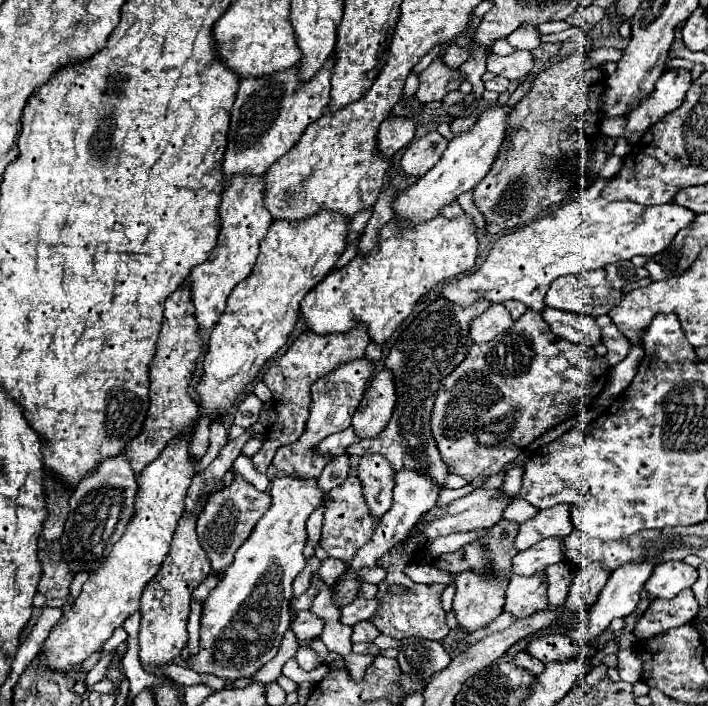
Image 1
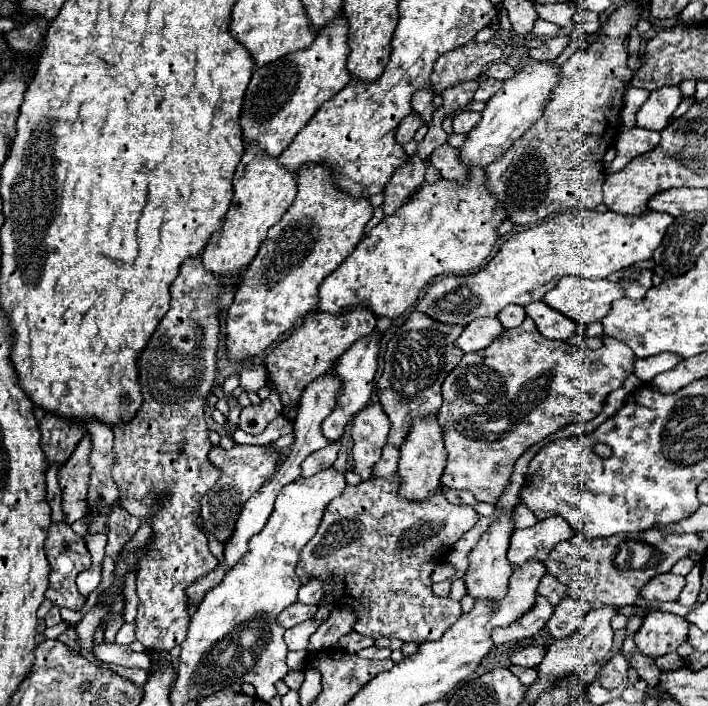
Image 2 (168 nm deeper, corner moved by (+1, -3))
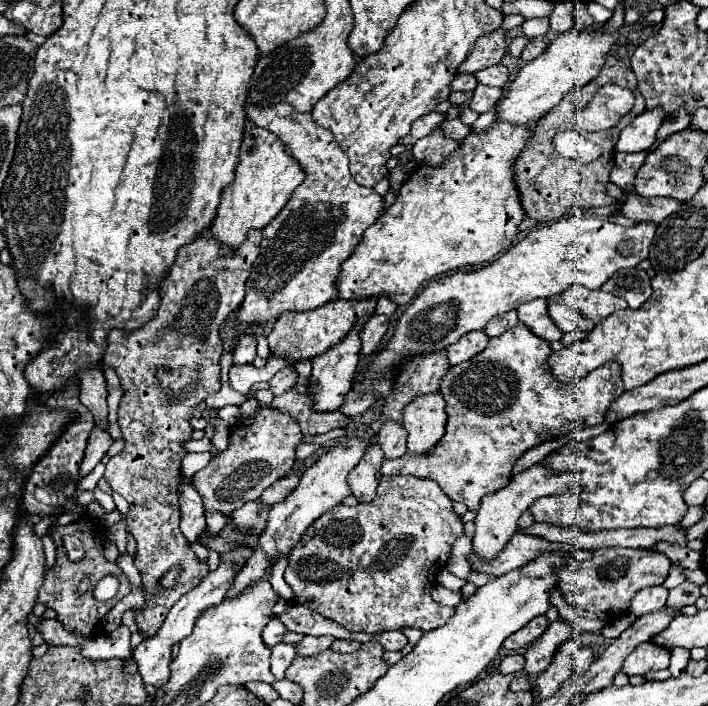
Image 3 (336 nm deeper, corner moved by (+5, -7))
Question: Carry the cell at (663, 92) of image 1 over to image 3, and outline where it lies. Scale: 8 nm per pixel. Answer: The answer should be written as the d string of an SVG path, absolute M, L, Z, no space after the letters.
M644 111L620 133L620 139L618 139L614 149L618 153L646 151L654 143L656 131L660 125L662 125L660 111Z

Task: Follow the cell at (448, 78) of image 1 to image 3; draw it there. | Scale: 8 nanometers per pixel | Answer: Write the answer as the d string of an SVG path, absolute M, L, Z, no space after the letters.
M496 29L492 33L486 33L486 35L478 37L474 51L458 67L458 73L476 73L476 71L486 69L490 65L496 65L506 55L506 49L508 49L508 39L506 39L504 29Z

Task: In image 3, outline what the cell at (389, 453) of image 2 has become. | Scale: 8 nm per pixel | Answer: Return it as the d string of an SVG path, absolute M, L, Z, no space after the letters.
M386 421L378 431L378 445L386 459L396 459L406 453L406 429L400 421Z

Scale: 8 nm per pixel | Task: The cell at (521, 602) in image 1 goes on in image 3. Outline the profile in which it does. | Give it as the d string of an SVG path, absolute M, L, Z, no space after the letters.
M544 615L532 619L524 629L516 631L516 635L510 635L506 641L504 641L504 647L506 649L522 649L522 647L528 647L530 643L534 643L548 627L548 621Z

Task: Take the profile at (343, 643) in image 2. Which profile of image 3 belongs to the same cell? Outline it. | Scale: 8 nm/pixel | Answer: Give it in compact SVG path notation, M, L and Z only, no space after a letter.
M334 641L330 645L330 649L336 653L354 653L360 649L360 643L356 643L356 641Z

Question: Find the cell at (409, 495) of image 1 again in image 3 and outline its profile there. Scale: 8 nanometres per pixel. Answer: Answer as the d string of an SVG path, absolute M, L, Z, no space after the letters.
M436 393L420 395L402 411L402 423L408 431L408 451L422 453L430 451L440 437L444 435L446 427L446 401Z

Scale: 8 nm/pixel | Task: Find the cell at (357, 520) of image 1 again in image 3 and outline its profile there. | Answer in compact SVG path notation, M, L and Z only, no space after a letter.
M410 475L382 477L372 503L358 503L356 507L336 505L304 531L300 541L290 549L284 579L294 591L294 603L308 607L350 631L382 633L398 627L432 631L448 623L454 615L454 607L432 601L430 589L436 585L436 573L448 563L452 543L462 535L462 529L462 521L454 513L452 501L436 483Z

